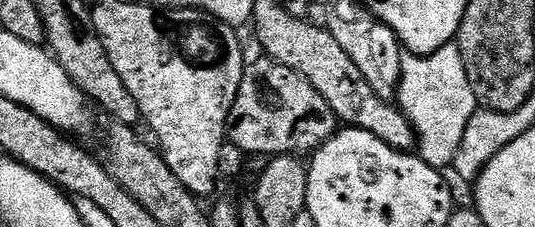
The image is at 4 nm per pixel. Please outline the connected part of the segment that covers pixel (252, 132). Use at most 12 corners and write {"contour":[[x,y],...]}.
{"contour":[[252,60],[228,142],[308,156],[337,115],[299,73]]}

